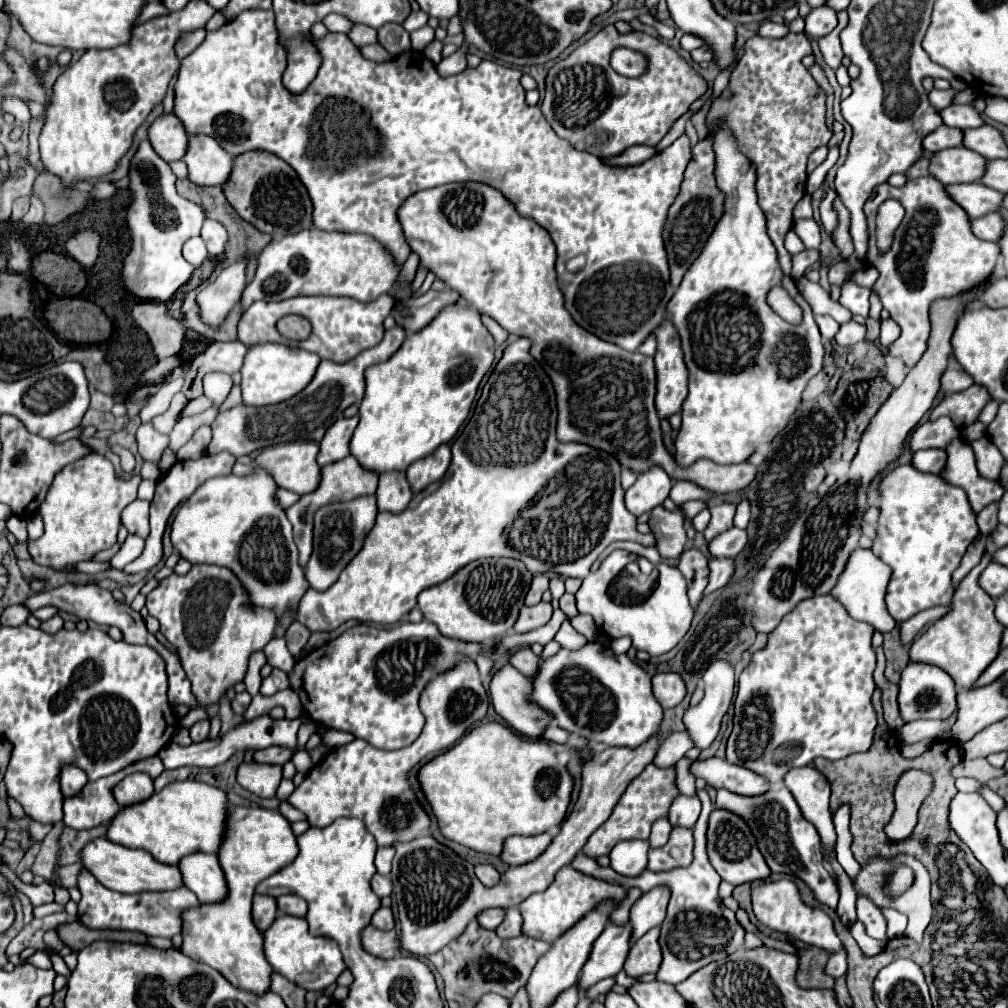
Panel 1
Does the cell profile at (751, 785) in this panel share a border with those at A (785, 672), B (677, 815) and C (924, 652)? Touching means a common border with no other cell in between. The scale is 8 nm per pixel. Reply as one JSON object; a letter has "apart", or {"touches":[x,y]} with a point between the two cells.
{"A":{"touches":[749,769]},"B":"apart","C":"apart"}

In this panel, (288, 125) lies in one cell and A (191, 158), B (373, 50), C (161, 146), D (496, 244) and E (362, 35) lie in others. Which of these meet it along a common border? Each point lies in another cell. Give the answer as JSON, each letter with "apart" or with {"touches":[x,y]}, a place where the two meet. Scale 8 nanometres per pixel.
{"A":{"touches":[215,140]},"B":{"touches":[371,59]},"C":{"touches":[181,122]},"D":{"touches":[531,220]},"E":{"touches":[351,41]}}

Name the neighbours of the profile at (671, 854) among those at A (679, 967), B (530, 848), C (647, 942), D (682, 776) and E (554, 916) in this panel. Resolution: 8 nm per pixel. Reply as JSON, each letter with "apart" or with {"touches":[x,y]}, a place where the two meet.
{"A":{"touches":[680,866]},"B":"apart","C":"apart","D":"apart","E":"apart"}

